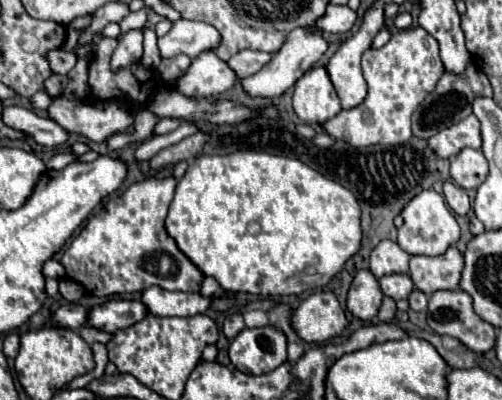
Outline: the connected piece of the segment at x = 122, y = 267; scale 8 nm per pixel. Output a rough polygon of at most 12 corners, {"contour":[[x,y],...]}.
{"contour":[[173,176],[109,200],[63,252],[93,296],[199,292],[163,228]]}

